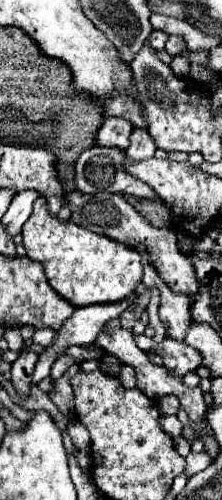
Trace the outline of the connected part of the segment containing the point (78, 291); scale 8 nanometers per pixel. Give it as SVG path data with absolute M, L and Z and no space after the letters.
M45 197L35 201L33 213L23 225L23 245L29 259L43 263L49 285L75 307L121 301L141 281L141 257L137 257L137 251L73 221L59 221L57 215L51 215Z

